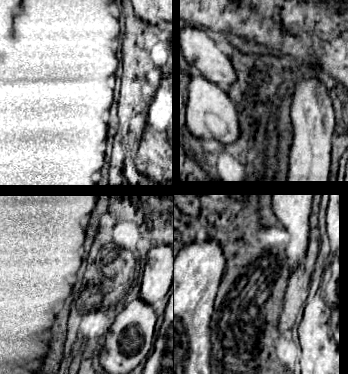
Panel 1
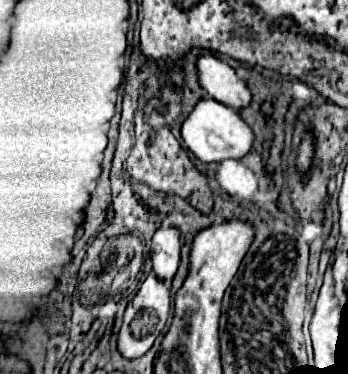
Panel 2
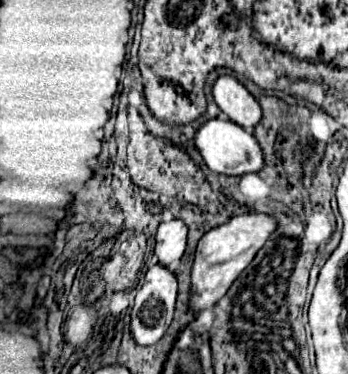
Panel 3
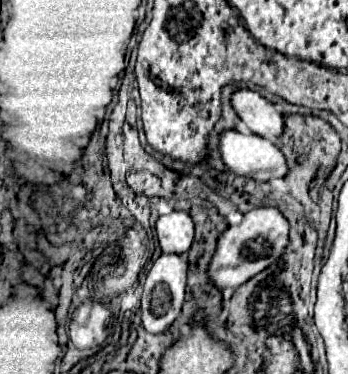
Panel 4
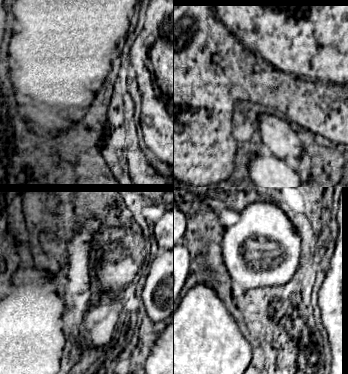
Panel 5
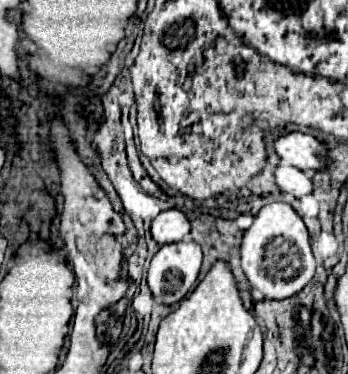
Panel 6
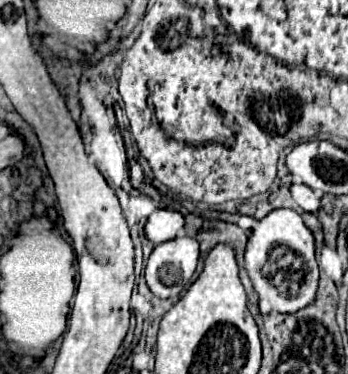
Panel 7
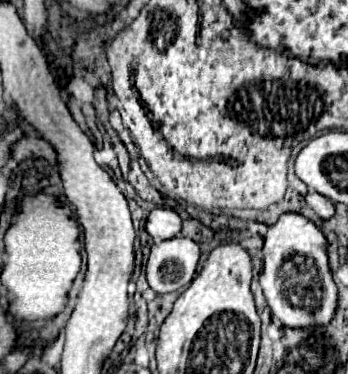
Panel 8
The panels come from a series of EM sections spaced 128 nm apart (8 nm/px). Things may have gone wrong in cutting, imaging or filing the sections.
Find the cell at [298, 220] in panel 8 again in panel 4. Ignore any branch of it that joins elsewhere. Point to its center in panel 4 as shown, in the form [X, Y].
[252, 248]

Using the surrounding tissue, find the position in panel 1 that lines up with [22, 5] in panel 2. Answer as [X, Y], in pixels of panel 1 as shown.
[20, 2]

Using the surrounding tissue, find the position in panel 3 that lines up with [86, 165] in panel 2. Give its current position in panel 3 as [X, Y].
[88, 163]

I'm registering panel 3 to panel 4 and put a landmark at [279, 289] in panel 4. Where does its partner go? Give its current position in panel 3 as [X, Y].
[278, 289]

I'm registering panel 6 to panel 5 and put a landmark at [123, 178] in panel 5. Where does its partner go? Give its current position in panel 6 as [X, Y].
[122, 182]

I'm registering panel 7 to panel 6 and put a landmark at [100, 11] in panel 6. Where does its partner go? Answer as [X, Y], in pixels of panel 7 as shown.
[97, 13]

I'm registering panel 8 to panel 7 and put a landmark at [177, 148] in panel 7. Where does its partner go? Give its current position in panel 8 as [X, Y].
[180, 150]

